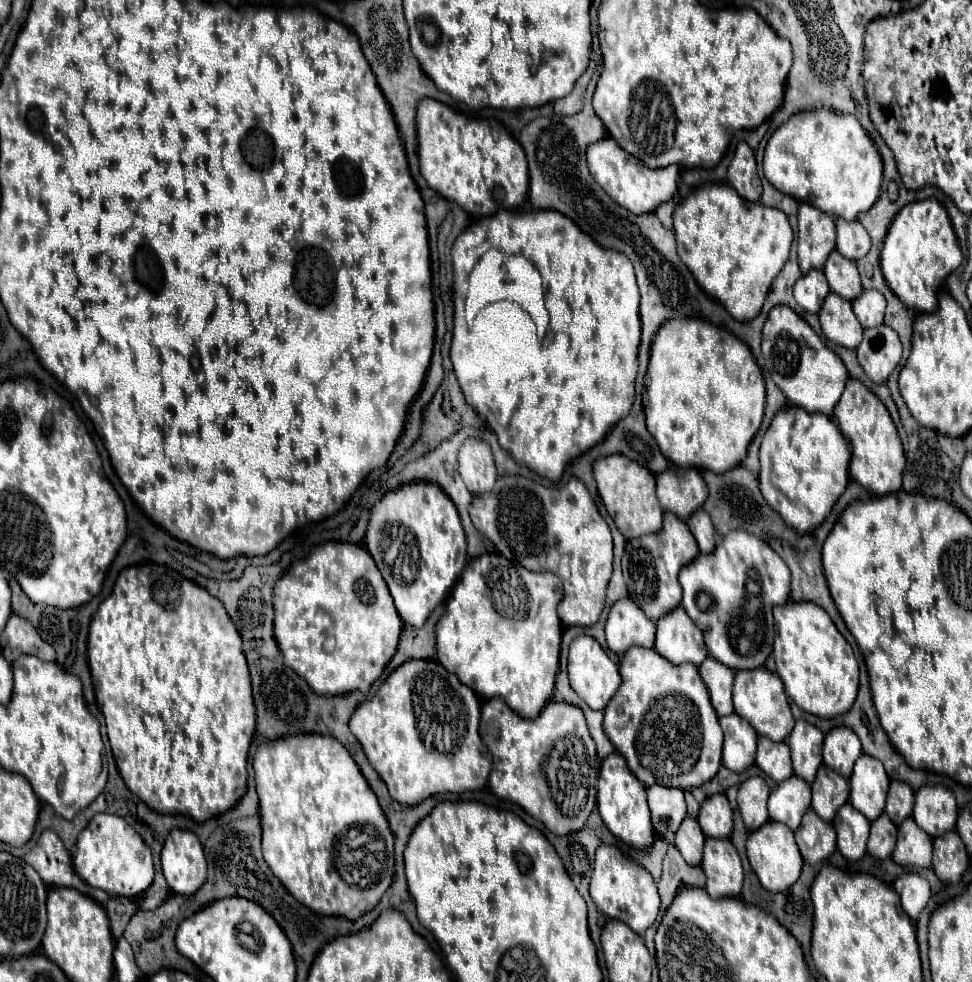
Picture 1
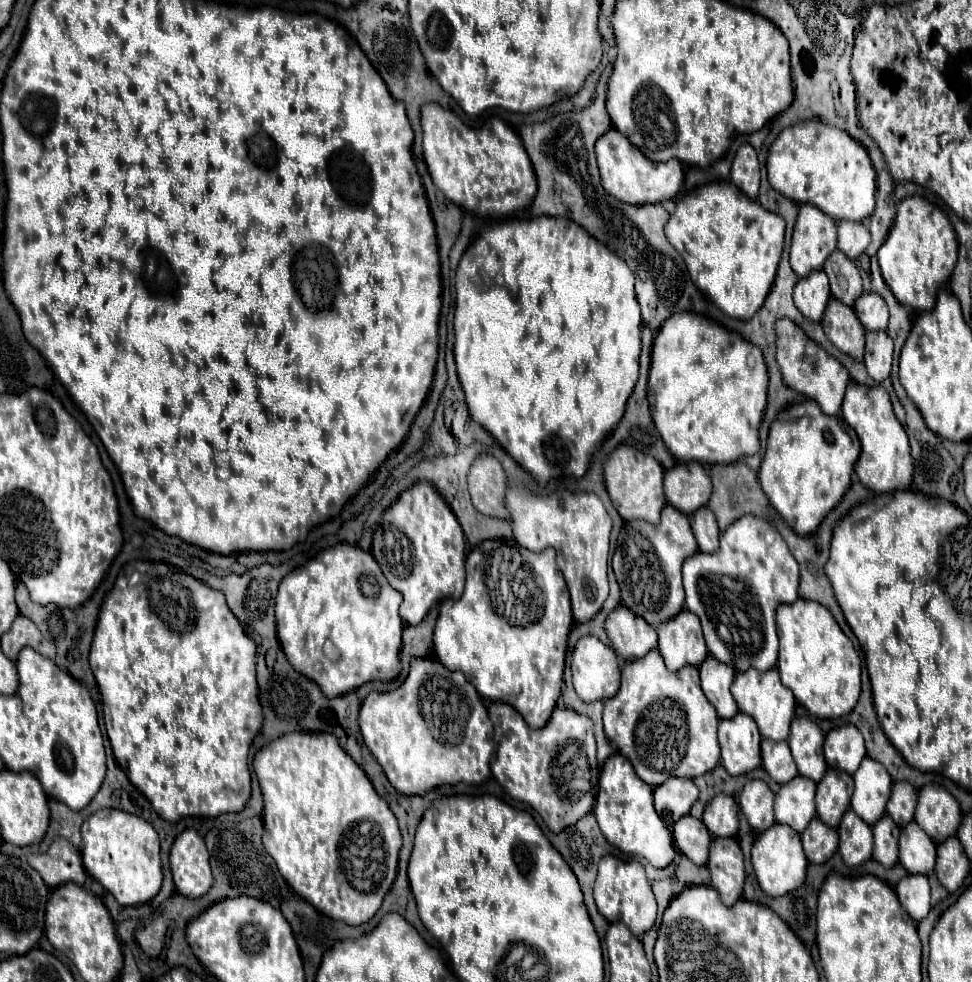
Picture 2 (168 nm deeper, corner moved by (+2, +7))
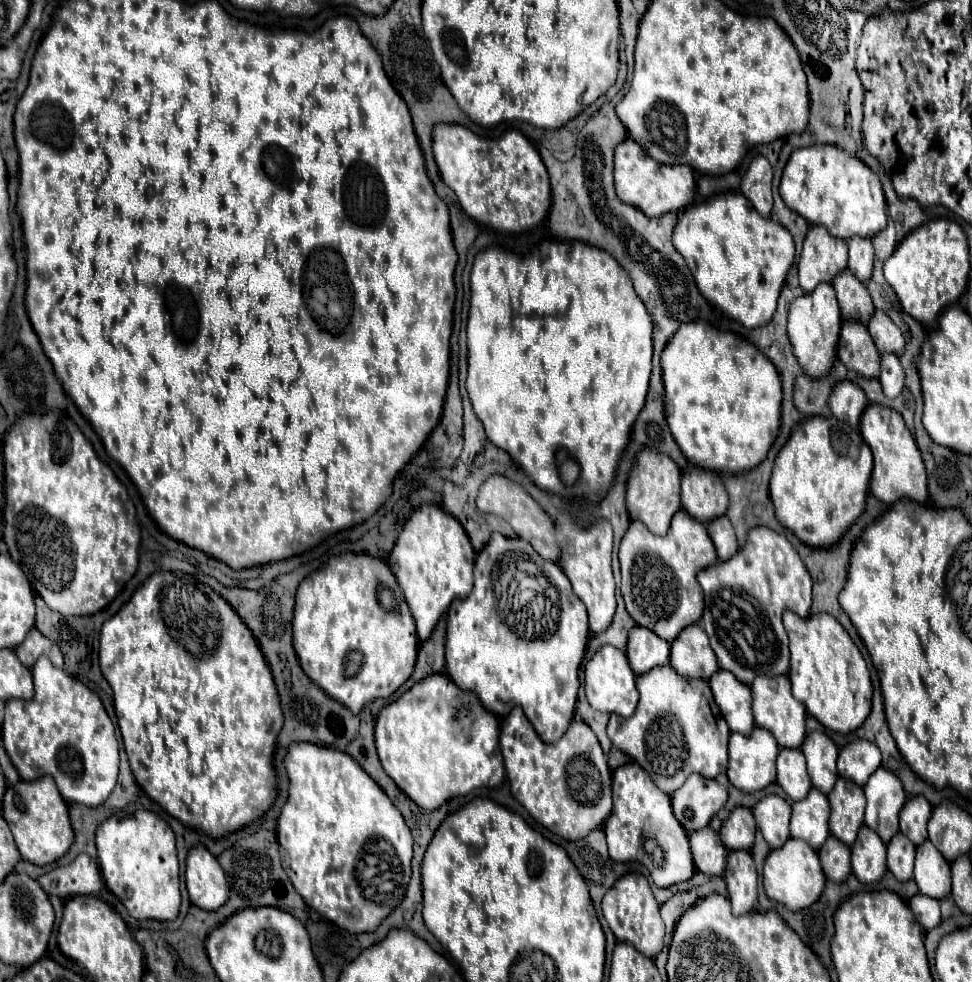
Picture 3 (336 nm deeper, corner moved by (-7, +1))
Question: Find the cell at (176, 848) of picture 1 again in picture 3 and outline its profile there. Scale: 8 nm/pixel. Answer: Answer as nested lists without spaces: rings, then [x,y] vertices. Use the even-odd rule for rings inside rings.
[[[197,846],[187,856],[187,890],[195,906],[203,910],[217,910],[229,900],[229,886],[225,872],[217,858],[207,848]]]

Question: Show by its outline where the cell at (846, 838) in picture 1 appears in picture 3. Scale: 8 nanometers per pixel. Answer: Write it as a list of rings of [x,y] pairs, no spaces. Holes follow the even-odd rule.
[[[867,826],[861,828],[855,844],[851,846],[851,864],[853,864],[853,874],[859,878],[863,884],[871,884],[881,880],[881,876],[887,870],[885,862],[885,844],[881,838]]]

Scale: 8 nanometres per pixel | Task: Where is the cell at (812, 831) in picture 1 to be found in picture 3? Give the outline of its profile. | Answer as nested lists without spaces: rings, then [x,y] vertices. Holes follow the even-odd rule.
[[[829,836],[829,840],[823,844],[819,850],[819,860],[827,880],[845,882],[851,874],[851,848],[841,844],[835,836]]]

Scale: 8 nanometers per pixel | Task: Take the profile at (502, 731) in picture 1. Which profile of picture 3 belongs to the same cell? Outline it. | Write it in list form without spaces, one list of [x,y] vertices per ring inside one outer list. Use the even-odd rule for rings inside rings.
[[[513,708],[503,720],[499,740],[511,792],[539,824],[565,840],[581,840],[605,824],[613,812],[611,770],[595,732],[585,722],[573,720],[557,742],[545,744],[521,708]]]

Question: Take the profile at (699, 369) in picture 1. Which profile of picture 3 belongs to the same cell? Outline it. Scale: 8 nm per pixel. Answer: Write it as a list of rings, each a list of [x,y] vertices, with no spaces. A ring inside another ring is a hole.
[[[705,320],[683,324],[661,354],[665,384],[665,418],[689,462],[707,470],[739,474],[759,466],[781,426],[781,380],[769,358],[733,332],[721,332]]]

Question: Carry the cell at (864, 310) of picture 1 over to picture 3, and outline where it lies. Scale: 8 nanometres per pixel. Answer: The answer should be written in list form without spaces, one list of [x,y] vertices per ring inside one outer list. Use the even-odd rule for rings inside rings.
[[[875,312],[871,316],[867,328],[869,328],[871,338],[873,338],[873,342],[881,354],[889,352],[889,354],[901,356],[901,352],[905,350],[905,340],[903,340],[901,330],[893,324],[893,320],[889,320],[889,316]]]

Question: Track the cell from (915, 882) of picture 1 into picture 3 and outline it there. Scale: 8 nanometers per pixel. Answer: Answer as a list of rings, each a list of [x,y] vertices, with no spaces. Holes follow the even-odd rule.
[[[917,894],[909,900],[909,908],[915,916],[915,920],[925,928],[925,930],[931,930],[935,926],[941,924],[941,910],[939,910],[939,900],[935,898],[929,898],[929,896],[923,896],[923,894]]]

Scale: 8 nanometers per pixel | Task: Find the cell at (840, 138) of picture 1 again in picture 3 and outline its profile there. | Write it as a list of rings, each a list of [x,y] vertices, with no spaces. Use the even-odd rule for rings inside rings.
[[[817,144],[793,150],[783,170],[779,192],[787,208],[841,240],[851,236],[871,238],[887,224],[887,204],[877,174],[839,146]]]

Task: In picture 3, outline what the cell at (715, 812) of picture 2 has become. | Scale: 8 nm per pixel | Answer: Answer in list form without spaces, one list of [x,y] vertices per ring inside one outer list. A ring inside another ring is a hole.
[[[735,808],[721,826],[721,840],[729,850],[751,850],[755,842],[755,820],[749,808]]]

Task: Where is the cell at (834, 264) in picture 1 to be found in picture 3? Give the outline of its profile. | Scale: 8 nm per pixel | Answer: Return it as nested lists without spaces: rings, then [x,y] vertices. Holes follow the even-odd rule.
[[[845,270],[841,272],[841,276],[833,280],[833,288],[837,292],[843,320],[857,320],[867,326],[871,314],[875,312],[867,286],[855,280],[855,276],[849,270]]]

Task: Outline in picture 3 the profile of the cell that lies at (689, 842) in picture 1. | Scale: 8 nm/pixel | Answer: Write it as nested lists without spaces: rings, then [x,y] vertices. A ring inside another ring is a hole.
[[[703,828],[689,834],[693,860],[699,872],[707,876],[723,876],[729,850],[721,842],[719,834],[711,828]]]

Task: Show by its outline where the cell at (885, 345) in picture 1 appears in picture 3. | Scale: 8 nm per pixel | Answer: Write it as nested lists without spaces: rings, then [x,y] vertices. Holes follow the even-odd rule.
[[[883,356],[881,358],[881,376],[879,376],[881,388],[887,398],[895,398],[905,388],[905,372],[899,364],[897,356]]]

